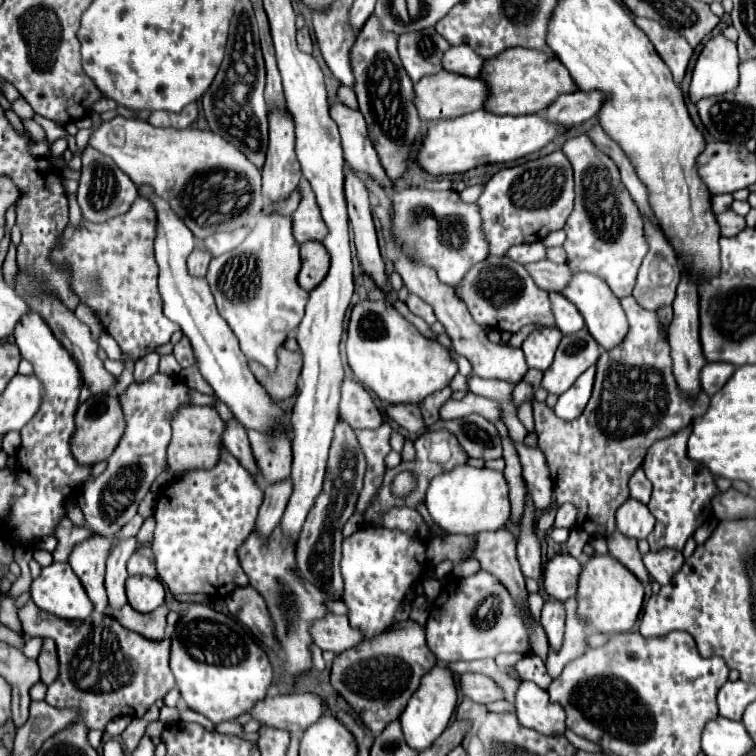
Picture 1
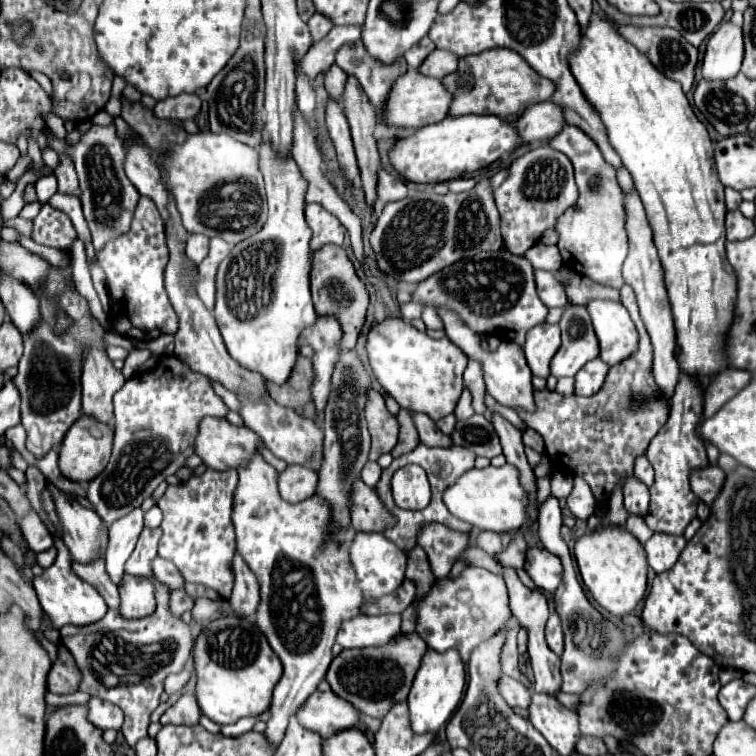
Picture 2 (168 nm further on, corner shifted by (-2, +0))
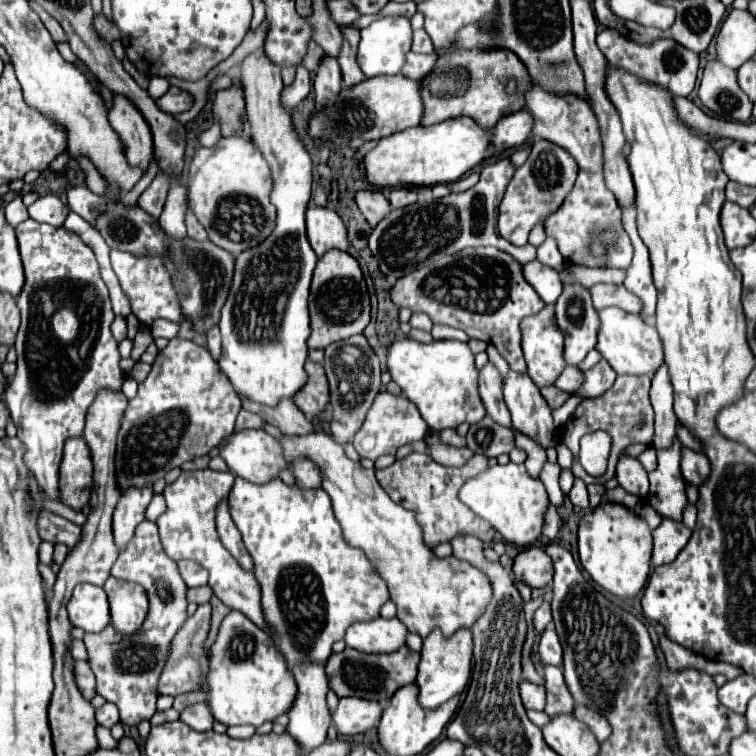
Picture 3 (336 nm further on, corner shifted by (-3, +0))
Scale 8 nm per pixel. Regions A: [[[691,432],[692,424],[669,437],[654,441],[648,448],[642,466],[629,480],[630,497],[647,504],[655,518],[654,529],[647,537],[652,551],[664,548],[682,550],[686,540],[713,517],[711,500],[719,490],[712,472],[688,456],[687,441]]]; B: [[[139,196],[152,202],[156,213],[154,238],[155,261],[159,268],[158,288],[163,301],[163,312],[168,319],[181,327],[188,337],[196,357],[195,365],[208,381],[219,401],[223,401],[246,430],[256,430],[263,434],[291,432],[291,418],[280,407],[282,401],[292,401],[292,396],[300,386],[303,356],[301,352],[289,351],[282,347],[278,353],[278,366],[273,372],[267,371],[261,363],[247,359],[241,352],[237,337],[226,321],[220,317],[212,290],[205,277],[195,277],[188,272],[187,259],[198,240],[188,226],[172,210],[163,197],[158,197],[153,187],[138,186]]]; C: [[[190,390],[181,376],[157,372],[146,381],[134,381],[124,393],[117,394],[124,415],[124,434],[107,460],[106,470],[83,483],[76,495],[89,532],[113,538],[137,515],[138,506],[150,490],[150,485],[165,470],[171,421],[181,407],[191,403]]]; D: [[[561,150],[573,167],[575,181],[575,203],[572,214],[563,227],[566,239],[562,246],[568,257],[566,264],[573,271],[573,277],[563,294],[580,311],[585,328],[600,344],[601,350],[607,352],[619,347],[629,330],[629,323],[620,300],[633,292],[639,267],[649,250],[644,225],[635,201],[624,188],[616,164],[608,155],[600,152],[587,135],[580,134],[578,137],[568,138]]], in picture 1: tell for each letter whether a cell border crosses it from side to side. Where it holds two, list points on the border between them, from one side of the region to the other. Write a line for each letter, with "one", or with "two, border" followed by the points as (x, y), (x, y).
A: two, border (642, 466), (644, 474), (652, 486), (647, 504)
B: two, border (249, 360), (249, 370), (257, 382), (275, 401), (280, 403)
C: one
D: two, border (573, 272), (584, 271), (596, 275), (619, 300)

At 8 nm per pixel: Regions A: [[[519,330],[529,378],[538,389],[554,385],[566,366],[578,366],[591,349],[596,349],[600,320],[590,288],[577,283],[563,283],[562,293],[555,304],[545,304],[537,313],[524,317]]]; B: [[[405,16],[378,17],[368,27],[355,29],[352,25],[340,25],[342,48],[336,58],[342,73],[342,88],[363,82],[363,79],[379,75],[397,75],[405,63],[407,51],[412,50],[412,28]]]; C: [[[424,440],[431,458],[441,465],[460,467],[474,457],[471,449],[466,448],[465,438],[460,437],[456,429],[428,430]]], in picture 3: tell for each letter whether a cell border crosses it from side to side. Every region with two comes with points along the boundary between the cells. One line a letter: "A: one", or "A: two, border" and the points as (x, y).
A: two, border (554, 304), (555, 324), (562, 332), (564, 338), (563, 358), (567, 365)
B: two, border (360, 30), (355, 59), (366, 77)
C: two, border (439, 432), (438, 438), (442, 442), (465, 448)

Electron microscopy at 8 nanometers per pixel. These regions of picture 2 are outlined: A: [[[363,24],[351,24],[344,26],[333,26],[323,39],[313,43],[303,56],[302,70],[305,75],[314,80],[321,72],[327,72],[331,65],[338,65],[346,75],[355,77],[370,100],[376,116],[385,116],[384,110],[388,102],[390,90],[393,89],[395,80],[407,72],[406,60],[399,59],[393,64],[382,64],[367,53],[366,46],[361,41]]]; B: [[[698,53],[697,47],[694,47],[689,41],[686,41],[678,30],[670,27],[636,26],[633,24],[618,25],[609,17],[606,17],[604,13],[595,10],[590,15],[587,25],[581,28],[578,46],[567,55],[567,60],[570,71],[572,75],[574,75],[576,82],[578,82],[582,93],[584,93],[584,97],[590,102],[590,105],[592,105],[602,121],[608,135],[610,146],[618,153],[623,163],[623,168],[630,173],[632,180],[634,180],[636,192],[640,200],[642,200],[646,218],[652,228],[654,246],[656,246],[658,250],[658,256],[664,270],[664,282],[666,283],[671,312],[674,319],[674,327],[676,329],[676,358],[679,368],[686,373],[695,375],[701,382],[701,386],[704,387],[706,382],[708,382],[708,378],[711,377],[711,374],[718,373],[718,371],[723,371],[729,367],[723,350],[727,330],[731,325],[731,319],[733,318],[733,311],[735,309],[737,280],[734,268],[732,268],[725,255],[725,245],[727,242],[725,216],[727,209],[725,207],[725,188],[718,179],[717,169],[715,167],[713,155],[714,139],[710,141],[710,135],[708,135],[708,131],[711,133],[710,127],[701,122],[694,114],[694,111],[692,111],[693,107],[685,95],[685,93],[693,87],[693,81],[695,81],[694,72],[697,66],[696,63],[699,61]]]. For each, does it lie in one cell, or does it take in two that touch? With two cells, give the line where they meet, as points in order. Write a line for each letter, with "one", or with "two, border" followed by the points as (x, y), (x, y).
A: two, border (360, 41), (356, 40), (352, 43), (344, 44), (335, 53), (335, 63)
B: two, border (618, 25), (617, 30), (643, 52), (656, 67), (667, 76), (673, 78), (685, 92)

